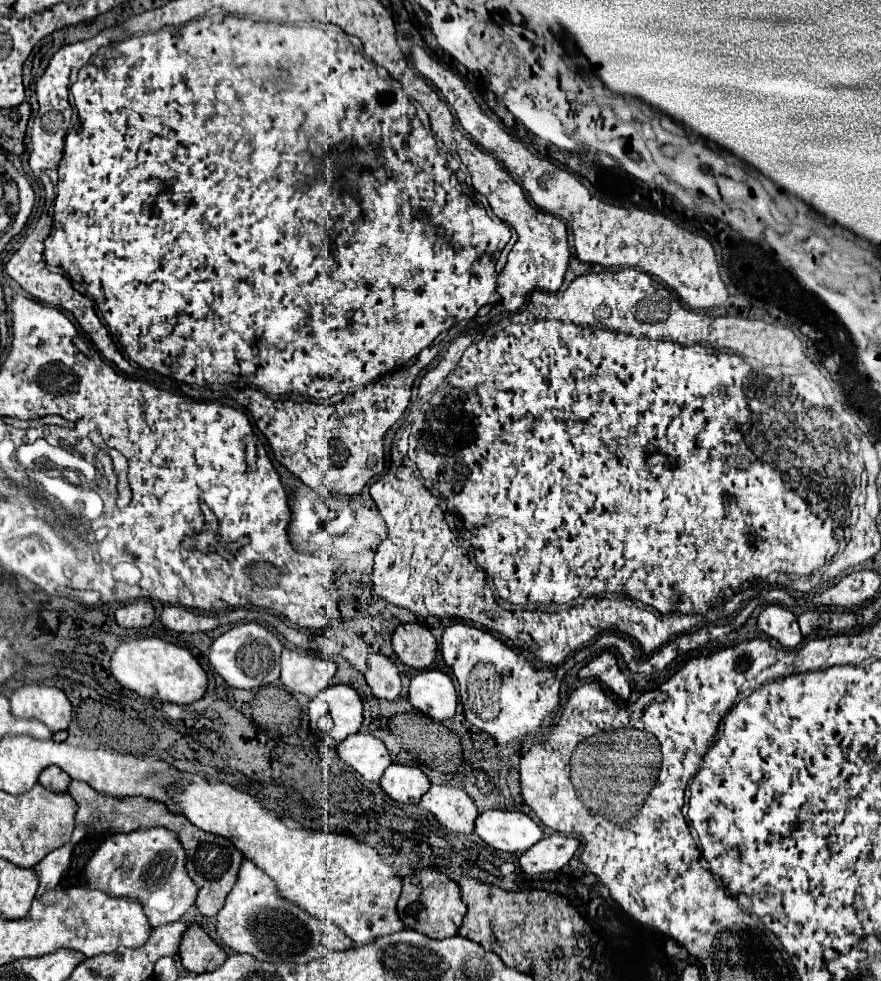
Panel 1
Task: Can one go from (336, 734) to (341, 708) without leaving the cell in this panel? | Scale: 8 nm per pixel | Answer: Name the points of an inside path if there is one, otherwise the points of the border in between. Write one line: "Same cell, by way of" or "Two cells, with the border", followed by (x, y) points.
Same cell, by way of (339, 721)

